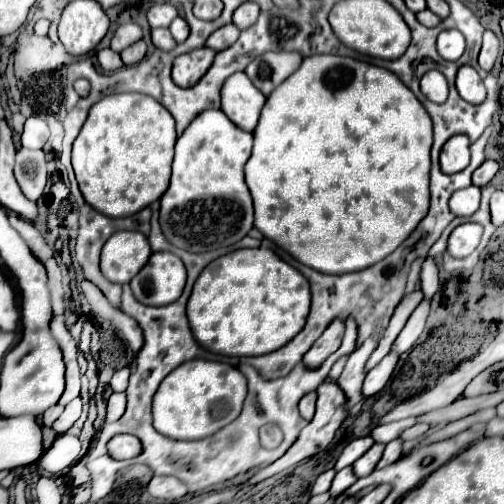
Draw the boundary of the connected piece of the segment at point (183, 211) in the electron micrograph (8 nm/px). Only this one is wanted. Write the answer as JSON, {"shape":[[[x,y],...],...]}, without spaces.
{"shape":[[[205,110],[193,118],[175,144],[173,176],[167,192],[161,196],[159,224],[165,238],[189,252],[207,252],[223,246],[233,246],[253,228],[253,202],[245,184],[243,166],[251,156],[253,134],[237,128],[221,110]]]}

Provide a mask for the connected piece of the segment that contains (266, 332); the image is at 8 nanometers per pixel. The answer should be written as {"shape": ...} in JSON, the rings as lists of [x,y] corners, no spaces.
{"shape":[[[241,248],[213,260],[197,278],[187,302],[187,318],[195,340],[209,352],[223,356],[259,356],[285,346],[303,326],[309,314],[309,282],[285,264],[273,250]]]}

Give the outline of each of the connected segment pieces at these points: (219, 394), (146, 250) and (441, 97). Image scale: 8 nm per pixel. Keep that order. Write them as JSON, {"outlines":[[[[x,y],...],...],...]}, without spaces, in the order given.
{"outlines":[[[[189,360],[161,382],[153,396],[153,426],[157,432],[175,440],[201,440],[233,422],[247,396],[245,376],[223,362]]],[[[115,232],[103,246],[101,272],[115,284],[127,284],[147,264],[151,246],[141,232]]],[[[427,72],[421,78],[421,92],[427,100],[433,100],[437,104],[443,104],[447,100],[447,80],[441,72]]]]}

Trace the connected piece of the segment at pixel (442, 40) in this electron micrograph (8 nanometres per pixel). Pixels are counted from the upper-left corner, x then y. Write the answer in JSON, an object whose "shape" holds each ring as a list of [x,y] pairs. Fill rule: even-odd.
{"shape":[[[443,30],[437,38],[437,50],[445,50],[449,60],[459,60],[465,50],[465,38],[459,30]]]}

